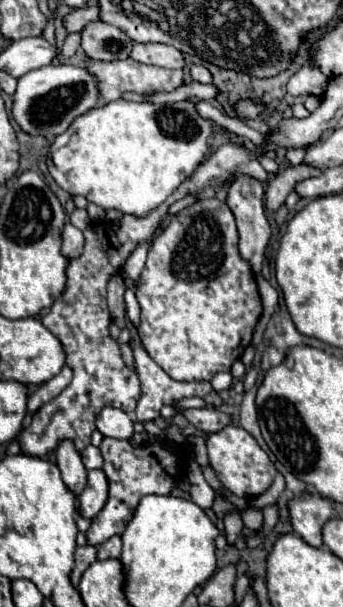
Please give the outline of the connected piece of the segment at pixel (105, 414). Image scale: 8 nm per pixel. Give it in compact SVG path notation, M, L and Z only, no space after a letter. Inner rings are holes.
M104 407L100 415L96 417L96 429L104 437L114 437L114 439L130 439L134 433L134 423L132 419L114 407Z

